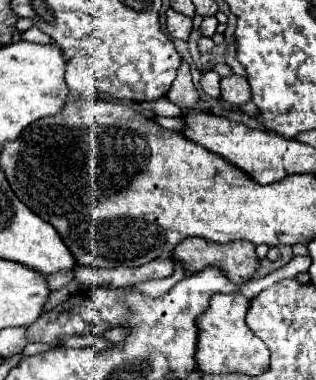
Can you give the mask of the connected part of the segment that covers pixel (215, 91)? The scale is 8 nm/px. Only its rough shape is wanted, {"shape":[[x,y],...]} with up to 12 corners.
{"shape":[[204,73],[200,79],[206,95],[220,95],[220,75]]}

